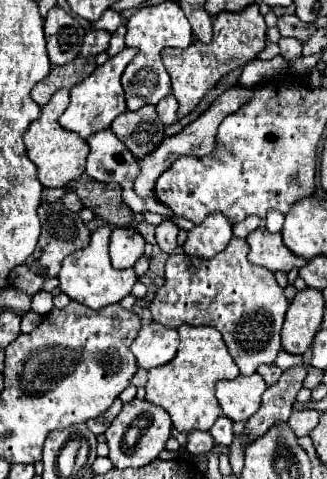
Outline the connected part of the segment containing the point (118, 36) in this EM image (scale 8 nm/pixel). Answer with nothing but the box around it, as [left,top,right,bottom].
[107,25,125,57]

